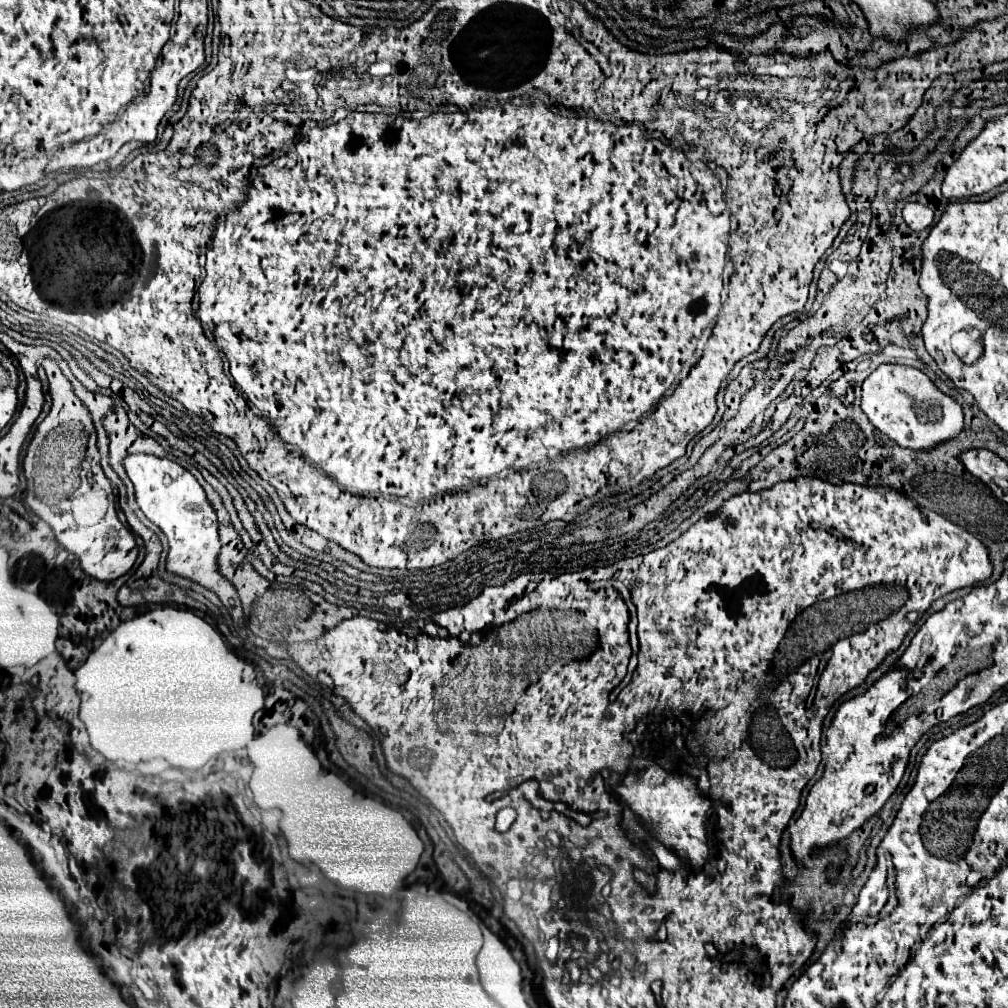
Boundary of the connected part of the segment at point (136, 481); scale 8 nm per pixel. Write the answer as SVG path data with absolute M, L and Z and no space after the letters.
M129 454L123 468L135 486L135 502L169 540L169 548L221 548L217 516L195 476L169 458L153 454Z

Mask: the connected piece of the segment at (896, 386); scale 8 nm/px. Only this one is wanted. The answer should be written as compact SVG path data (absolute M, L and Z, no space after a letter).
M883 364L863 382L861 408L871 424L903 448L933 450L935 446L953 440L963 430L963 408L953 398L943 394L917 368Z

